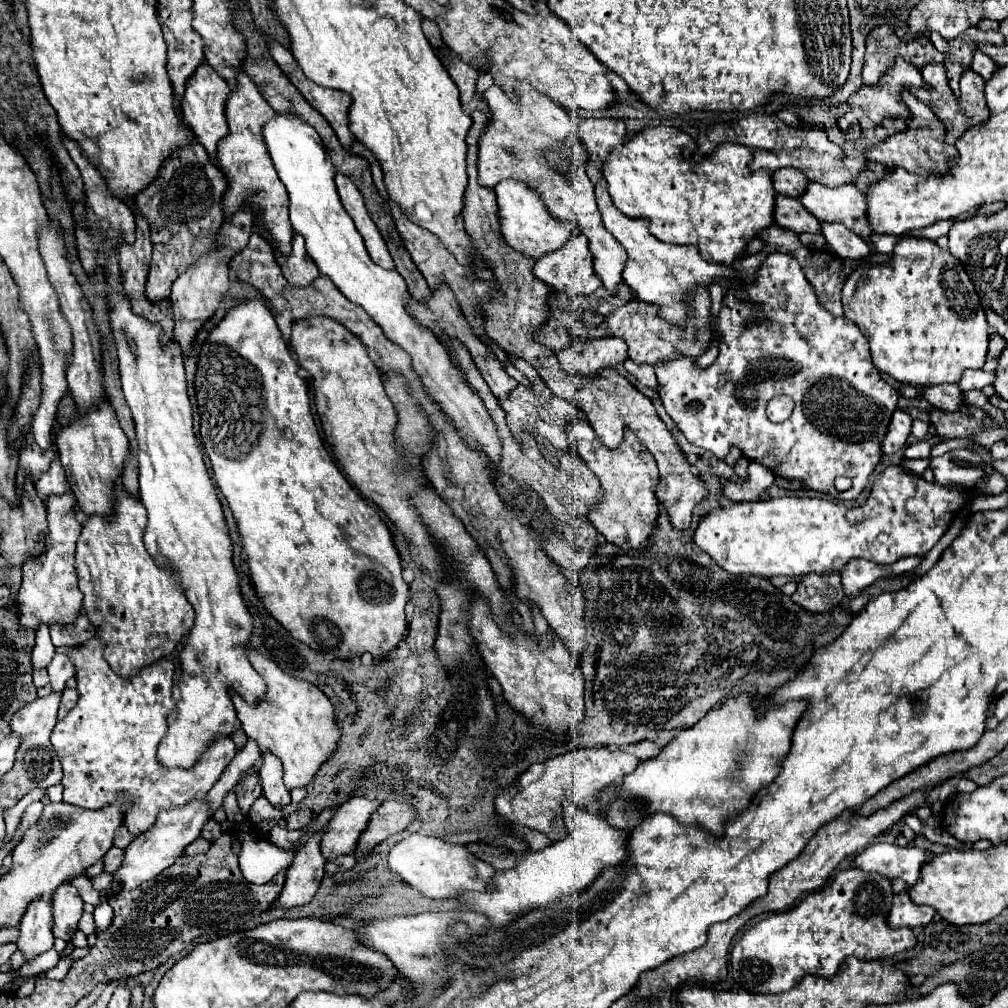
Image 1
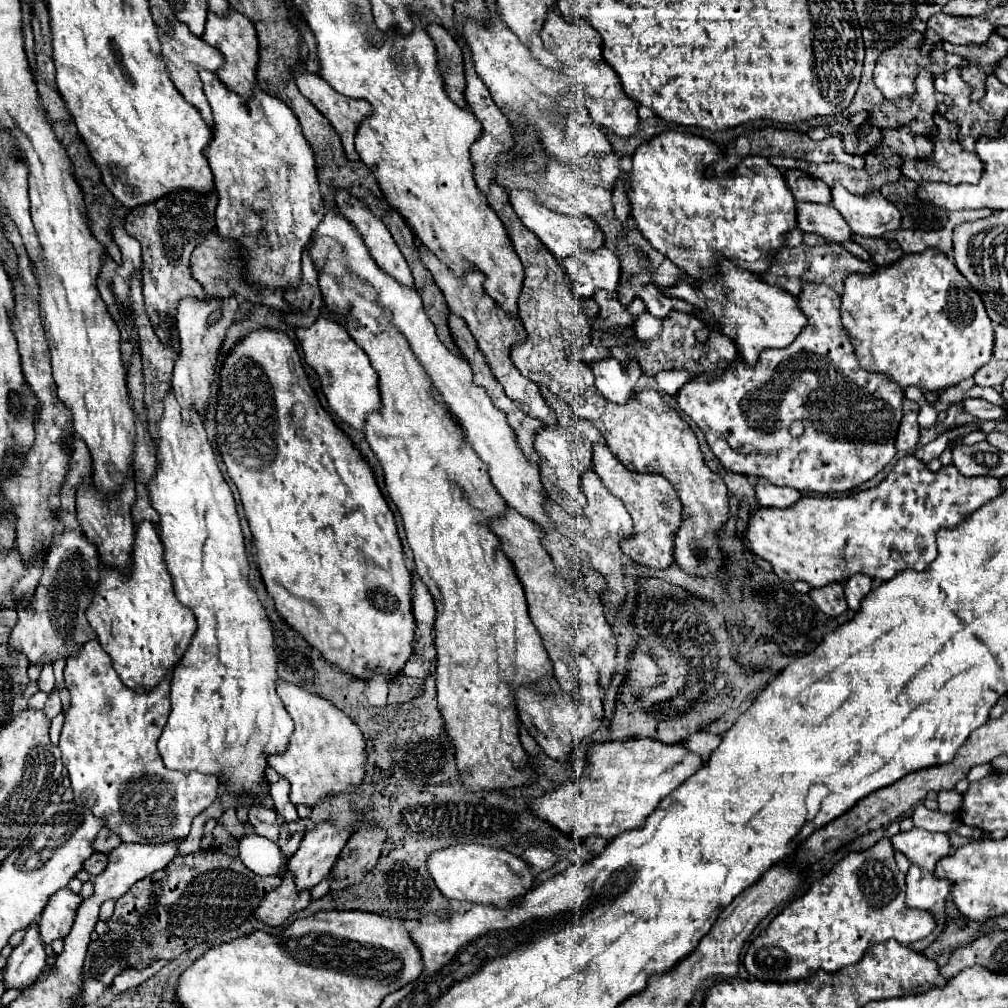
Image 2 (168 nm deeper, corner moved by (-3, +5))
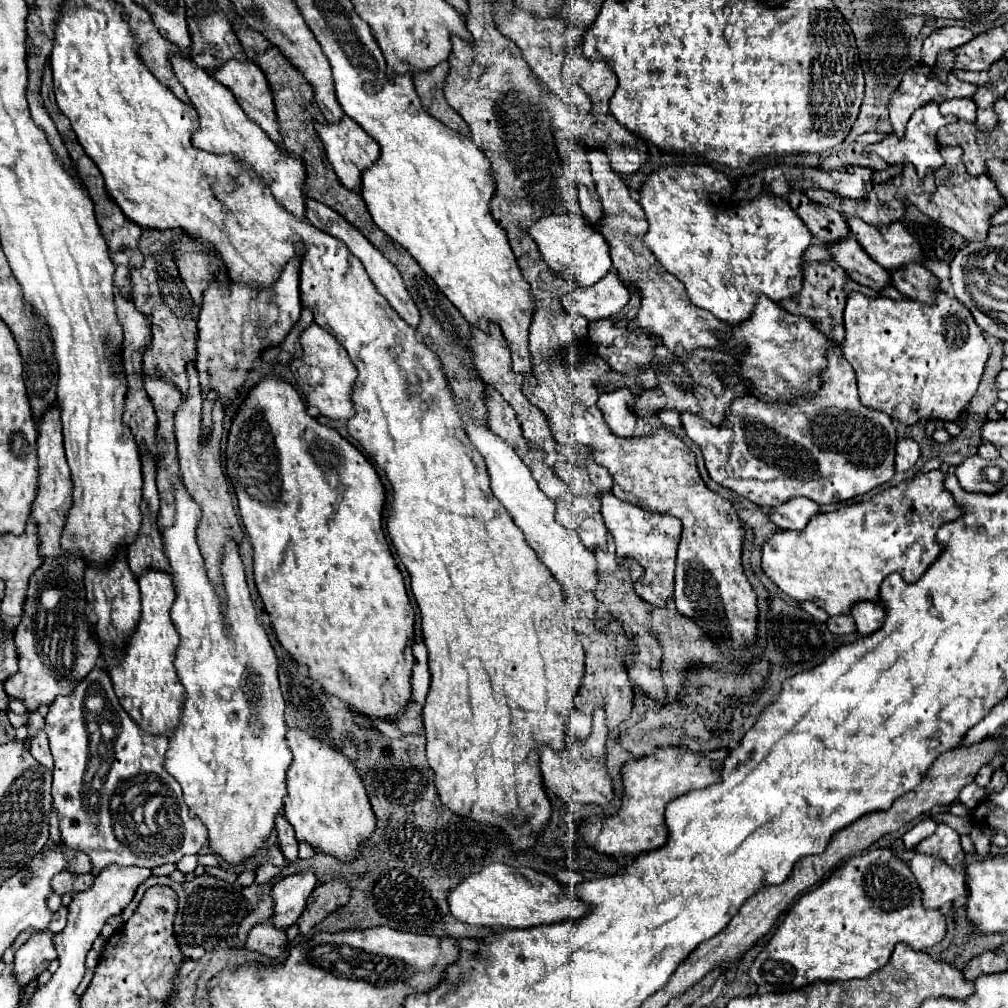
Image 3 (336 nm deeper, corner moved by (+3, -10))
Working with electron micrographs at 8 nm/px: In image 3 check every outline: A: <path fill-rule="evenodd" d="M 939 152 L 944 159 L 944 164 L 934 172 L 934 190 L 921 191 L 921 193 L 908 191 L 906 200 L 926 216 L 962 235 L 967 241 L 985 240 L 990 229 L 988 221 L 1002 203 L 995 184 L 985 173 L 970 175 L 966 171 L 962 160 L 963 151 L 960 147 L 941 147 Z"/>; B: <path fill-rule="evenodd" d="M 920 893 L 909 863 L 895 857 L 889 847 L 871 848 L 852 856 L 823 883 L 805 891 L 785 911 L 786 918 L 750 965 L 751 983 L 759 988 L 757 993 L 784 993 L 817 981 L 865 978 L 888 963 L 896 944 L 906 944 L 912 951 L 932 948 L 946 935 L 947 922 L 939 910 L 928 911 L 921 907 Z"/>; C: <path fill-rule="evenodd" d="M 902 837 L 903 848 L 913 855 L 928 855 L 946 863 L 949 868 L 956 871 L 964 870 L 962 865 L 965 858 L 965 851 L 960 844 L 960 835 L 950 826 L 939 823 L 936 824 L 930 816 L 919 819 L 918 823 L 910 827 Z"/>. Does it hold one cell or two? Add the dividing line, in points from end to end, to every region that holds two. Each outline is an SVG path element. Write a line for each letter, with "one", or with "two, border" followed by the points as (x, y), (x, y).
A: one
B: one
C: two, border (937, 824), (935, 830), (912, 849), (913, 852)

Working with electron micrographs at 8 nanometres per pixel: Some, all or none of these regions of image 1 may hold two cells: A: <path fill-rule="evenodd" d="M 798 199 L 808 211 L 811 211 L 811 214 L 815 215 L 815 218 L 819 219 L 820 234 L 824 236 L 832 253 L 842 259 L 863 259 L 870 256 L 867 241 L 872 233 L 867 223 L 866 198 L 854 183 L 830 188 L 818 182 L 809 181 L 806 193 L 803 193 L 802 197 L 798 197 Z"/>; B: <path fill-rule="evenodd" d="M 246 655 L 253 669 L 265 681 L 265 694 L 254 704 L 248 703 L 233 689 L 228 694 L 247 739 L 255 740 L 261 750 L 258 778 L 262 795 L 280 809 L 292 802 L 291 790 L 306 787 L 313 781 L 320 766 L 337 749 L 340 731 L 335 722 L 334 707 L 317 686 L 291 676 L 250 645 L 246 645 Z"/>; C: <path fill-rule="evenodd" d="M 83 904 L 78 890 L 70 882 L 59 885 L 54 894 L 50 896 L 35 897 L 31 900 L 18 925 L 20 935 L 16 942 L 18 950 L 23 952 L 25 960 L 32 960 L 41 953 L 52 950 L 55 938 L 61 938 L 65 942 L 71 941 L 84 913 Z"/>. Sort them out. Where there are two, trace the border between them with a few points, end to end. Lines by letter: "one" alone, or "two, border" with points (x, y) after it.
A: two, border (821, 224), (824, 221), (837, 221), (854, 233), (857, 233), (866, 242)
B: two, border (262, 753), (272, 753), (280, 761), (283, 783), (290, 790)
C: two, border (52, 895), (51, 928), (52, 933), (56, 937)

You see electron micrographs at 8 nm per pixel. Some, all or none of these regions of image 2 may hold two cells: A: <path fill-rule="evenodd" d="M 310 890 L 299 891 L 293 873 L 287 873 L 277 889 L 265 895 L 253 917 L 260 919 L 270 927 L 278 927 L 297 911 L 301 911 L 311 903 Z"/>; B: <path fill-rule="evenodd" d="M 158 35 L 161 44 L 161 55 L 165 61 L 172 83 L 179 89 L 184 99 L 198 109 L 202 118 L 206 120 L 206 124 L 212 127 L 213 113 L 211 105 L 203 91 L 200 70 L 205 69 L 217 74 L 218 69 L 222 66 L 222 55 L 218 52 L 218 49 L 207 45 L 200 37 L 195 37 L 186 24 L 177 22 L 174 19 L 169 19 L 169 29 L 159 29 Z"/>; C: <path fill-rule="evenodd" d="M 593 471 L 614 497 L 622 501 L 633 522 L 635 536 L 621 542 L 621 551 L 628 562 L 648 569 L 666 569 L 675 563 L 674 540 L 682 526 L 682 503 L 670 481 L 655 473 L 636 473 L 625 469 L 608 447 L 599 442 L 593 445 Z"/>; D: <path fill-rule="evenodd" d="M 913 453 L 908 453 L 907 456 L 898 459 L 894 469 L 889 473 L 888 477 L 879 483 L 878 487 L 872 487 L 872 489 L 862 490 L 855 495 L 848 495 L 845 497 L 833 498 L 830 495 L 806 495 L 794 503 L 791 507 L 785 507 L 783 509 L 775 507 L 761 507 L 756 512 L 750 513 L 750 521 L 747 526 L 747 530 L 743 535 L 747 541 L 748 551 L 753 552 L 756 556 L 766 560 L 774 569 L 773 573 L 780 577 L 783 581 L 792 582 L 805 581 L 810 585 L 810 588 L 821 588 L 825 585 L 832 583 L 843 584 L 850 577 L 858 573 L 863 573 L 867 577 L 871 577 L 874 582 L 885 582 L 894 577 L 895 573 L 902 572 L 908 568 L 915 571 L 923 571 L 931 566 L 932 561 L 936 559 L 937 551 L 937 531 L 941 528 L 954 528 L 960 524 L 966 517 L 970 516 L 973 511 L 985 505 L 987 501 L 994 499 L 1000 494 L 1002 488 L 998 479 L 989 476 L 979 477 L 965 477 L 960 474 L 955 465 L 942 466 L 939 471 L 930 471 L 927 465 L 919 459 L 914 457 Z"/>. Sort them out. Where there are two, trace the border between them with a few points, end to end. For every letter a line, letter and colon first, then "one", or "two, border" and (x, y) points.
A: one
B: one
C: one
D: one

